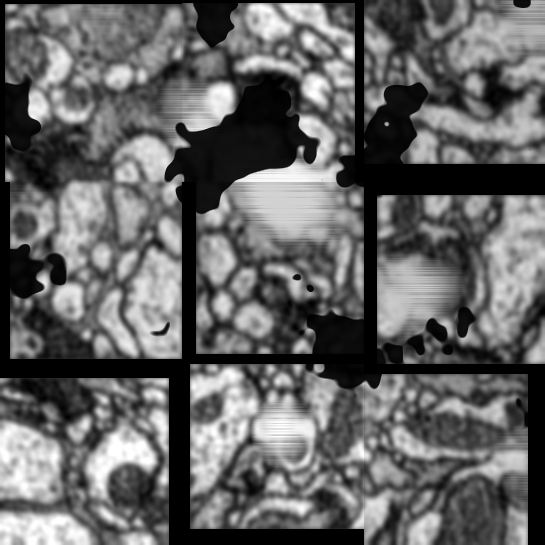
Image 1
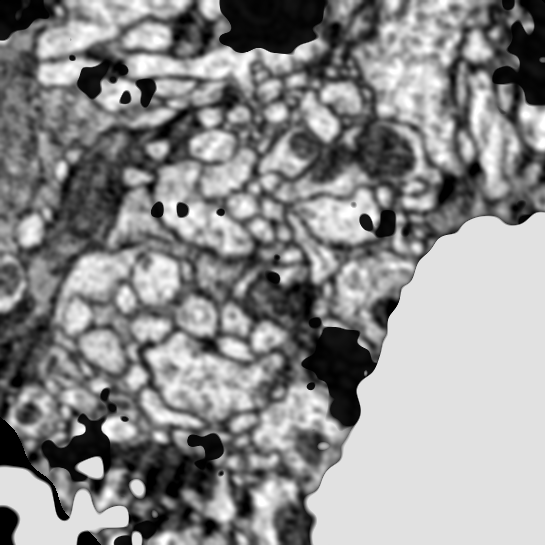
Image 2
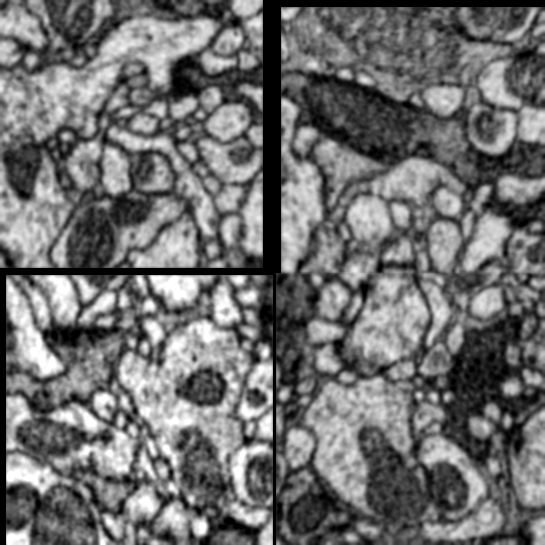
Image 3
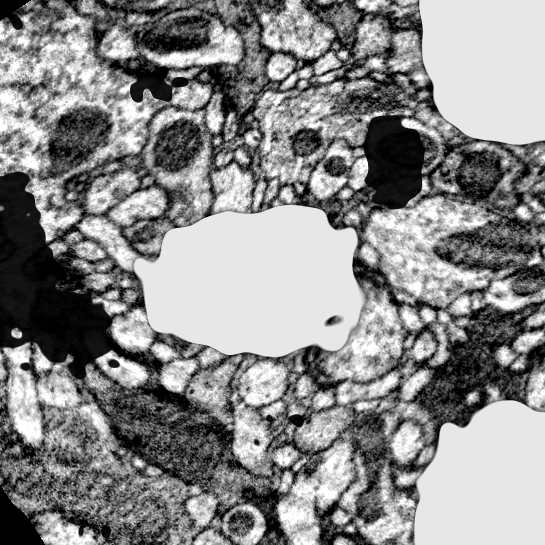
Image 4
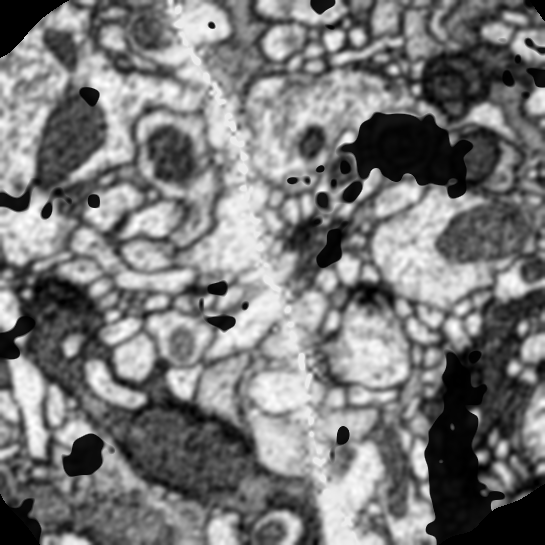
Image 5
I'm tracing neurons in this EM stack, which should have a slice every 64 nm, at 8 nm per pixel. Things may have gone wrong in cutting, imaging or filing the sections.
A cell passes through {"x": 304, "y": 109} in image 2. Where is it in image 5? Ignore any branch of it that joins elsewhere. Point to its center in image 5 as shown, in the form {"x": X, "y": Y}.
{"x": 156, "y": 220}

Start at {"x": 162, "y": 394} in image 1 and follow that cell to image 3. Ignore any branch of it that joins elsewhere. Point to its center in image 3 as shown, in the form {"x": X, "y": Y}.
{"x": 406, "y": 370}

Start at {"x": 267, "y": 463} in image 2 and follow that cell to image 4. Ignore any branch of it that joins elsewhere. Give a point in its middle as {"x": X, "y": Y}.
{"x": 462, "y": 307}

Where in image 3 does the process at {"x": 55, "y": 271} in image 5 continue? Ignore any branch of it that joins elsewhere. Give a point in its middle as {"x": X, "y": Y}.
{"x": 143, "y": 124}

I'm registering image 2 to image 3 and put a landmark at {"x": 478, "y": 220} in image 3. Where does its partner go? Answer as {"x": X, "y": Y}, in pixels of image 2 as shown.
{"x": 58, "y": 355}

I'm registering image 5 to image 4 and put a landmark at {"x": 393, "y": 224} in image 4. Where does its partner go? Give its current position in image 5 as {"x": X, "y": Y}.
{"x": 395, "y": 230}

